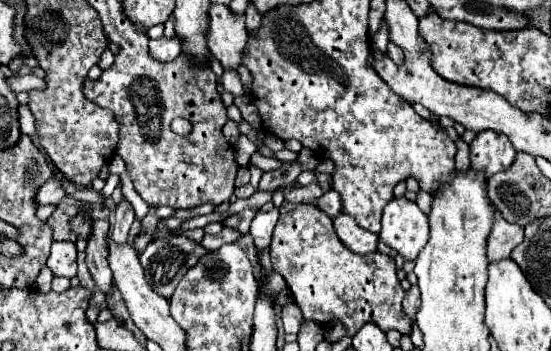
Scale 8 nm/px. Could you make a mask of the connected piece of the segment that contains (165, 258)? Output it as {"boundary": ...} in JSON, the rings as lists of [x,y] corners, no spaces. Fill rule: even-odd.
{"boundary":[[[168,237],[152,241],[140,255],[140,263],[150,287],[170,299],[184,273],[210,251],[188,237]]]}

